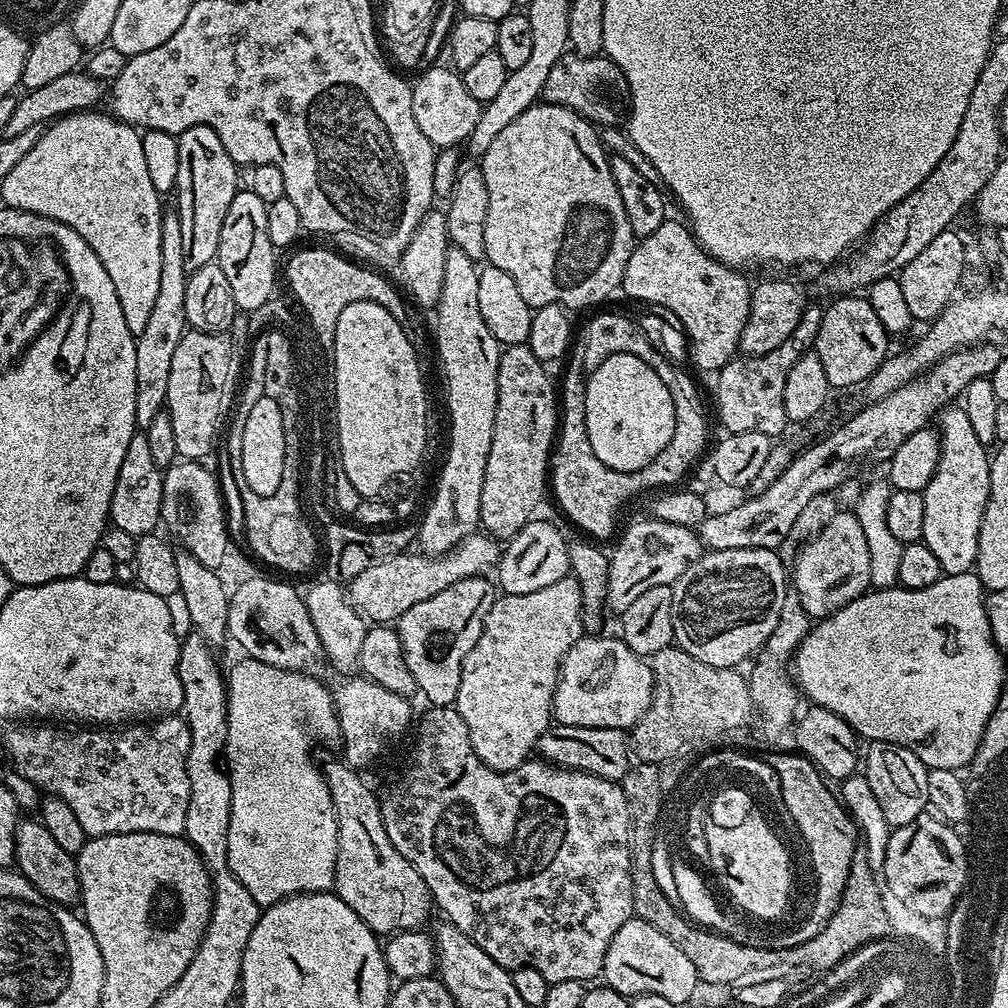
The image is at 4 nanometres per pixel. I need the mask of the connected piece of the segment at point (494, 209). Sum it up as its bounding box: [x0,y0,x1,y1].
[478,102,634,310]

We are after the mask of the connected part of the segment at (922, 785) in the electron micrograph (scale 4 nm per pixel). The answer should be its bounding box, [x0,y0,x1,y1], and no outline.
[862,740,929,828]

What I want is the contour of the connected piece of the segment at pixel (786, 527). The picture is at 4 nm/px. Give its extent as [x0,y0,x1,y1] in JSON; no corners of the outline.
[698,342,1002,552]

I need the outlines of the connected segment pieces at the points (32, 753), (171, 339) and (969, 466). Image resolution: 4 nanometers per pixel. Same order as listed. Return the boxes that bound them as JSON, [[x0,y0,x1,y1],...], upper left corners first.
[[4,715,190,838],[134,210,188,429],[923,406,990,576]]

